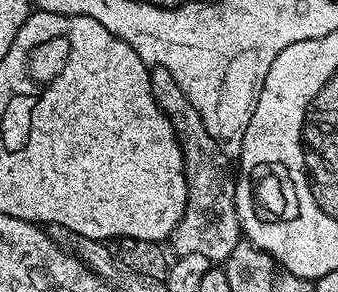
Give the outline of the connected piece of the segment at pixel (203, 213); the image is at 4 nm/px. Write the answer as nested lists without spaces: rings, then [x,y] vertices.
[[[153,68],[150,73],[150,84],[152,97],[159,109],[168,117],[184,157],[188,197],[184,217],[176,225],[172,236],[175,252],[178,255],[201,253],[203,257],[210,259],[211,264],[221,264],[243,238],[234,196],[236,171],[232,166],[231,156],[224,154],[218,142],[212,137],[212,133],[204,129],[204,121],[200,121],[200,113],[196,113],[192,101],[188,101],[184,89],[176,85],[176,77],[172,77],[168,69]]]

